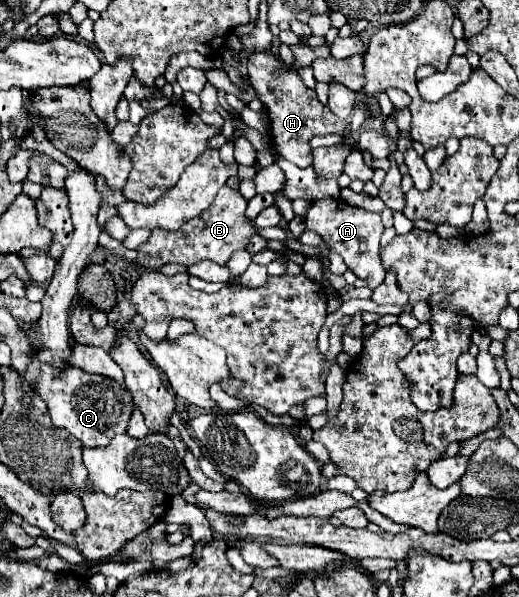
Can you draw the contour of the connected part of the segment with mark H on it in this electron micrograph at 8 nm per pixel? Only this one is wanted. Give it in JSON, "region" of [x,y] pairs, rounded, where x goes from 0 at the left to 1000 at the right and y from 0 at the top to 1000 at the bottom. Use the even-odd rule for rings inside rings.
{"region":[[[491,89],[480,95],[480,129],[484,129],[484,142],[495,152],[495,166],[507,173],[507,179],[514,183],[514,196],[518,196],[518,209],[522,209],[522,236],[526,236],[526,250],[538,263],[588,280],[595,276],[595,255],[601,250],[595,236],[607,226],[657,226],[665,223],[669,206],[653,196],[645,196],[634,179],[622,179],[607,159],[603,149],[588,146],[588,139],[580,136],[576,122],[553,109],[545,109],[526,89]],[[541,116],[549,119],[545,126],[530,126],[530,119]]]}

